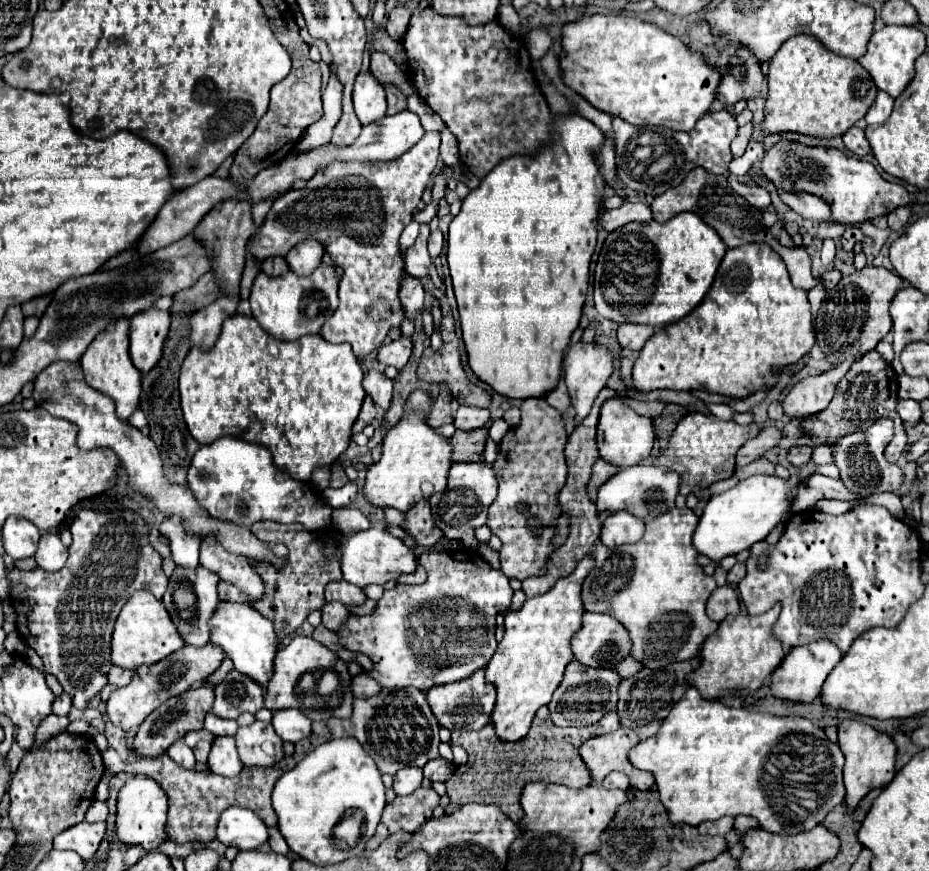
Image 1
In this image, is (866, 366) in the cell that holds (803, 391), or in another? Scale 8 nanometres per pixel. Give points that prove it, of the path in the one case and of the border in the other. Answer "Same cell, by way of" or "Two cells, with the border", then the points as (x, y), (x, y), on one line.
Two cells, with the border (801, 421), (804, 418), (812, 417), (814, 414), (819, 414), (828, 407), (828, 404), (830, 404), (834, 397), (838, 382), (848, 373), (853, 363)

